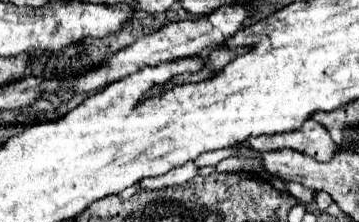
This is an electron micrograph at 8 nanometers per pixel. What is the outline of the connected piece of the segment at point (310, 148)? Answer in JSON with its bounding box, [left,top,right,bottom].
[247,119,339,161]

